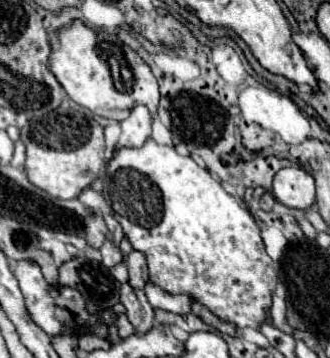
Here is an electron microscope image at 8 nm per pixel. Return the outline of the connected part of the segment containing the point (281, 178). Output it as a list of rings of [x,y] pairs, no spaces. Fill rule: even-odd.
[[[290,166],[290,168],[282,168],[276,176],[274,176],[274,184],[272,184],[272,192],[270,192],[278,202],[286,204],[288,208],[298,208],[304,210],[308,208],[314,198],[314,178],[300,166]]]

